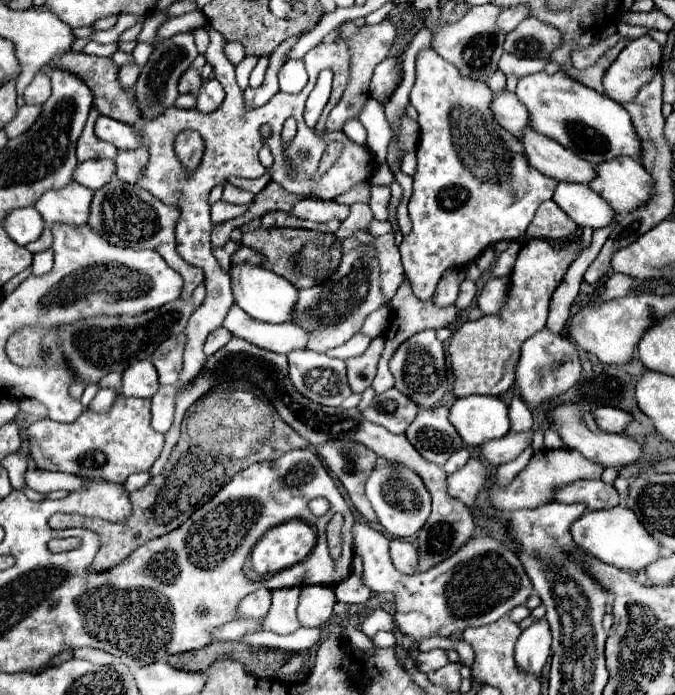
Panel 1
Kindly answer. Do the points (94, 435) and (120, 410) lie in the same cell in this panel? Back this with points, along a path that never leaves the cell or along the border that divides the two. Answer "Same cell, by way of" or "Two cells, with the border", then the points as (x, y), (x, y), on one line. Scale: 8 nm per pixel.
Same cell, by way of (107, 422)

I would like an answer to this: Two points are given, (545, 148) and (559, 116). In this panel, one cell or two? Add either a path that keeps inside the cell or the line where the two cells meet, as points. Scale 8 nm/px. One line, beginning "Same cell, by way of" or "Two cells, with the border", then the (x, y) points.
Two cells, with the border (531, 127), (536, 132), (541, 132), (544, 136), (559, 142), (564, 148), (572, 150), (574, 154), (591, 162), (596, 167)

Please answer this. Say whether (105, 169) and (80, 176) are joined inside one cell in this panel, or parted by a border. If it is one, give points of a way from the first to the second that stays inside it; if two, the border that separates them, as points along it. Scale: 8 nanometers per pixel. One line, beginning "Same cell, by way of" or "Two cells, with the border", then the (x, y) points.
Same cell, by way of (94, 175)

